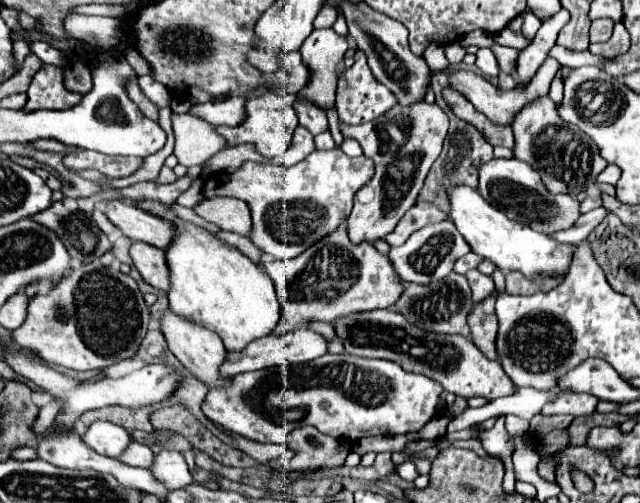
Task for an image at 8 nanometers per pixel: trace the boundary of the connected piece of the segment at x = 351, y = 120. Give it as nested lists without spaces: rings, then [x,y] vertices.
[[[357,51],[355,65],[351,69],[341,71],[341,75],[339,75],[337,101],[335,101],[335,107],[339,111],[339,121],[341,123],[349,123],[349,125],[359,125],[359,123],[365,123],[365,121],[373,121],[375,117],[383,115],[395,103],[397,103],[395,95],[389,89],[385,89],[385,85],[381,85],[373,77],[373,73],[371,73],[371,69],[367,65],[365,55],[361,55],[361,51]]]

